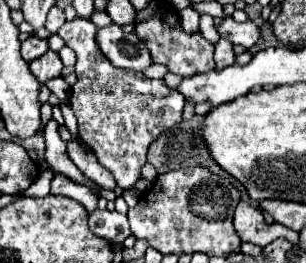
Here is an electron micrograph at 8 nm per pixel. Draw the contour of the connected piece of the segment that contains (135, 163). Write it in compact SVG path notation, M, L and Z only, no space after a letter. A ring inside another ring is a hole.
M76 17L60 27L60 37L76 53L78 81L72 85L70 107L78 119L78 137L92 149L98 163L104 165L116 179L118 187L132 189L140 181L140 169L146 163L146 151L154 139L166 129L182 121L184 95L170 89L164 79L148 79L130 71L112 69L112 63L102 55L96 43L98 27ZM148 89L148 91L134 91Z

